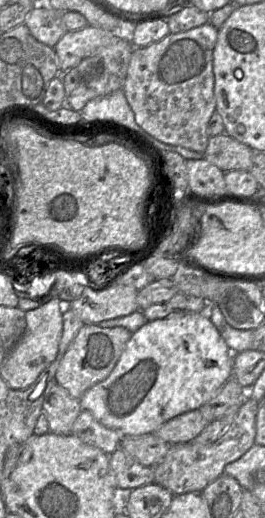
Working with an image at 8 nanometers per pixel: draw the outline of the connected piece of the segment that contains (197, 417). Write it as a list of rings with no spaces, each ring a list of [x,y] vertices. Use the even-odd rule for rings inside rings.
[[[199,409],[180,414],[162,424],[154,434],[168,444],[192,441],[208,425]]]

